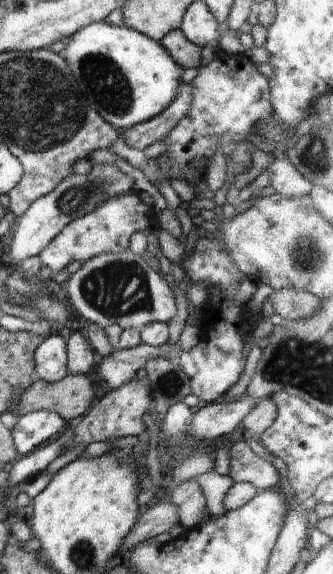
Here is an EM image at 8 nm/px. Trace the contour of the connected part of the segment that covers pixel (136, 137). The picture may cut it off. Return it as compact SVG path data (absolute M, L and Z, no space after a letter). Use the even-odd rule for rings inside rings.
M181 83L178 89L175 99L159 115L121 132L127 145L145 149L165 139L173 131L179 120L190 112L194 87L190 83Z

